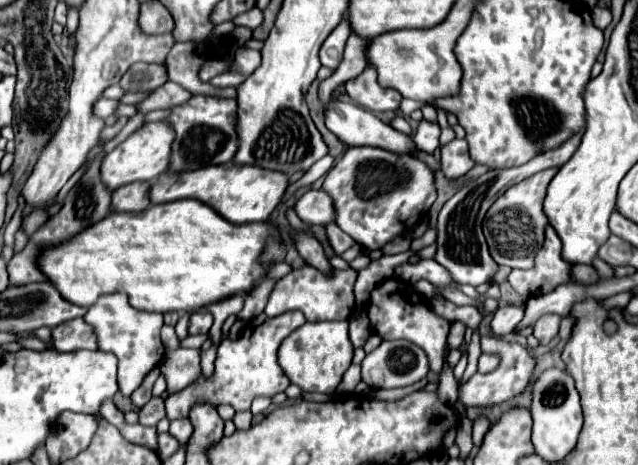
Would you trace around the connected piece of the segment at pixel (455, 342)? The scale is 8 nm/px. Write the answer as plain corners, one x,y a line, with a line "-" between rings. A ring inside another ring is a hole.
452,321
450,333
448,333
450,349
460,349
460,345
464,343
464,335
466,335
466,325
462,321

